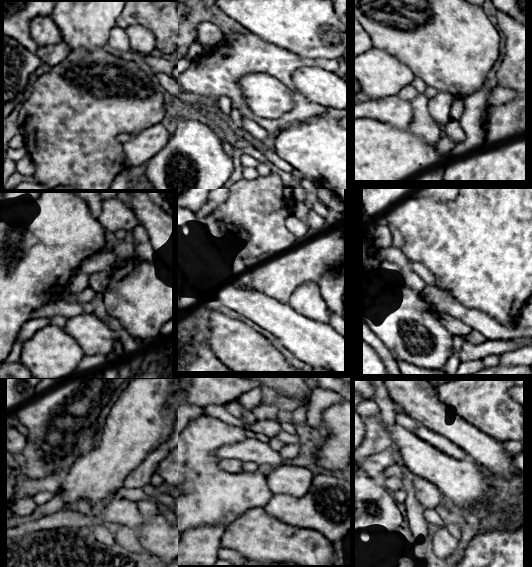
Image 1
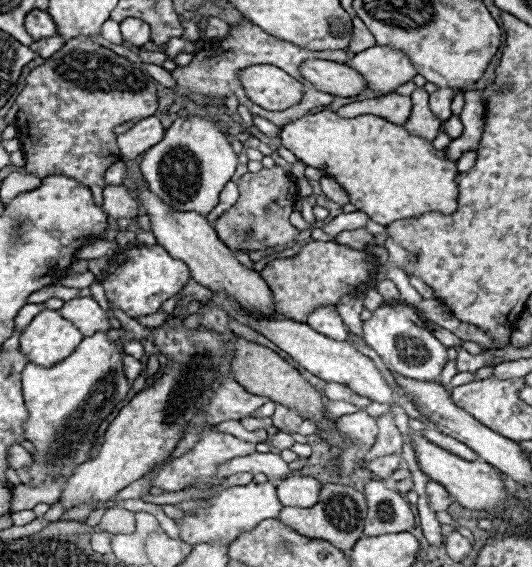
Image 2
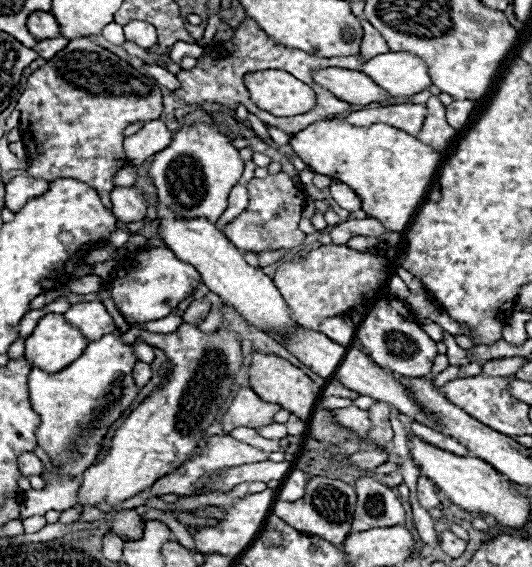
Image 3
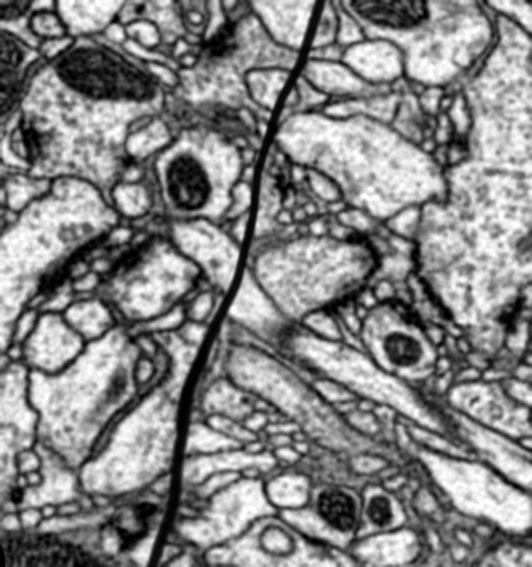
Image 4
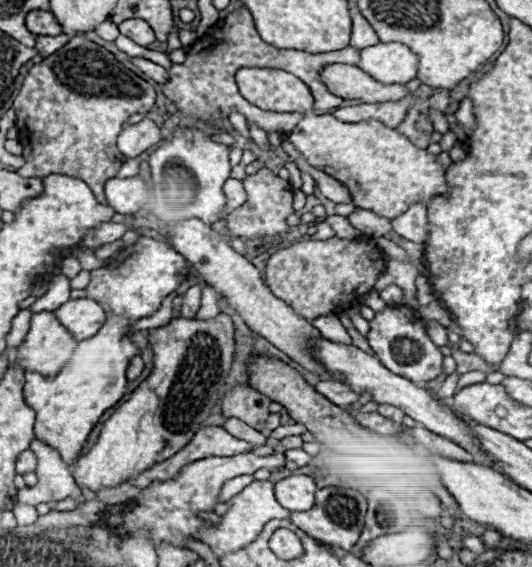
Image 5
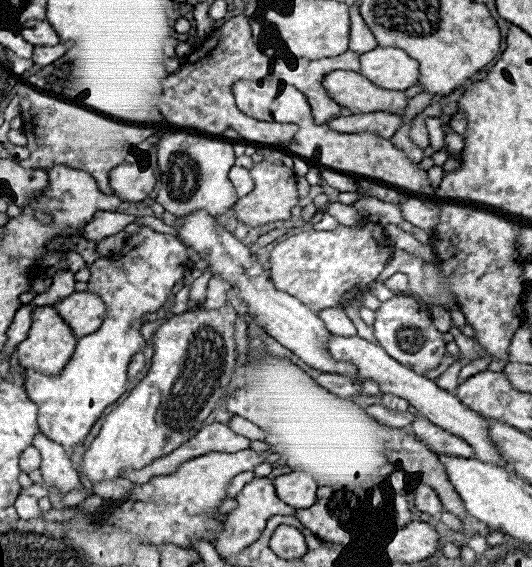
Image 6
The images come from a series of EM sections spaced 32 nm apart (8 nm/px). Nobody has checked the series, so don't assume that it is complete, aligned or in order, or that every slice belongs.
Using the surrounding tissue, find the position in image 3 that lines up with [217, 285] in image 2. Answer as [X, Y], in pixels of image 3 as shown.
[228, 291]

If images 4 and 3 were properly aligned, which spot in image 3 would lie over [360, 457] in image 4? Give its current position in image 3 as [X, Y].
[355, 452]

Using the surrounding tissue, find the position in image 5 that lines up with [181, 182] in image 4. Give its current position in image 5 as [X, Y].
[172, 180]

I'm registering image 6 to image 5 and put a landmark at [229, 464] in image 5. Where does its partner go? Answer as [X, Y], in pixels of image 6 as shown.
[230, 461]

